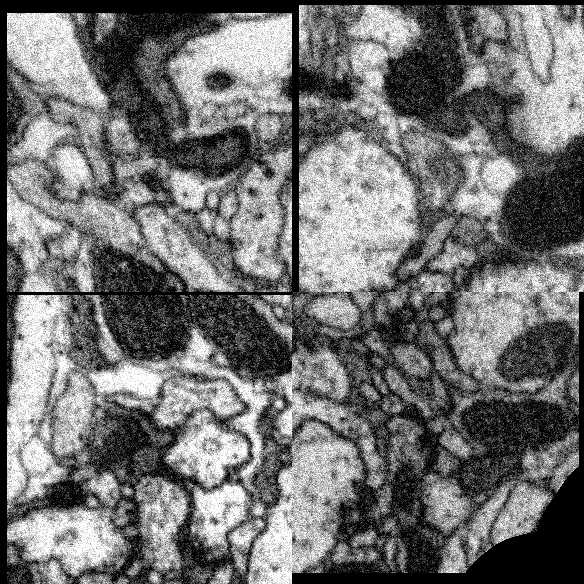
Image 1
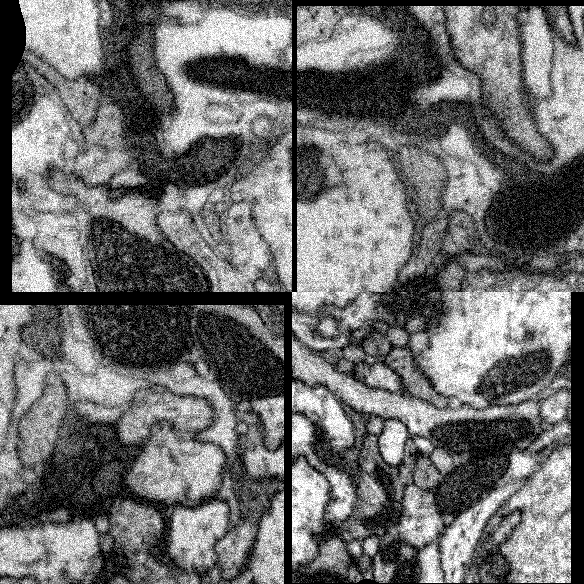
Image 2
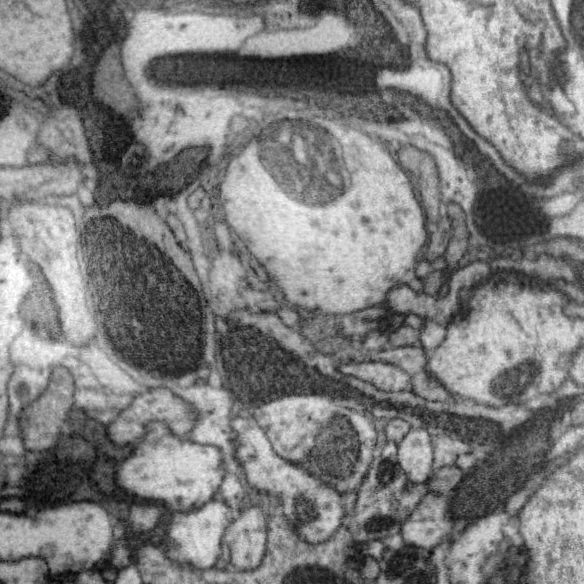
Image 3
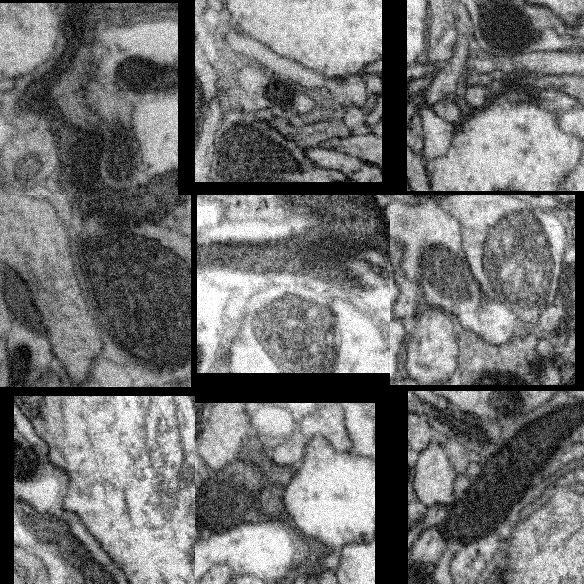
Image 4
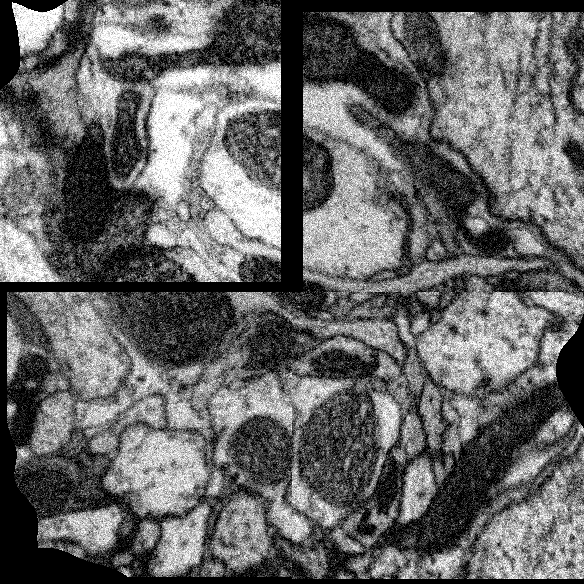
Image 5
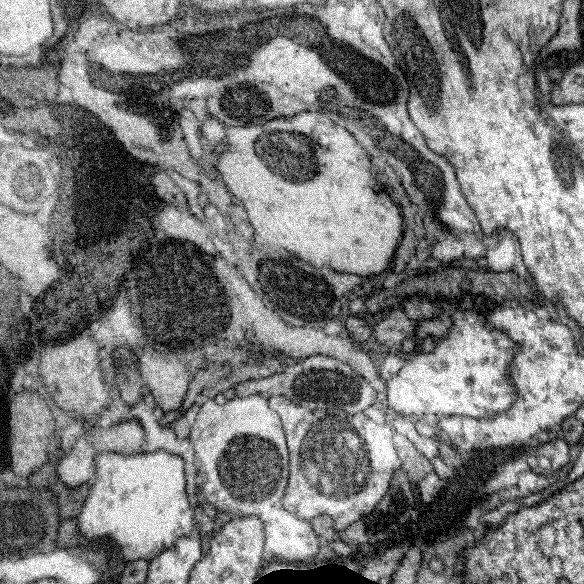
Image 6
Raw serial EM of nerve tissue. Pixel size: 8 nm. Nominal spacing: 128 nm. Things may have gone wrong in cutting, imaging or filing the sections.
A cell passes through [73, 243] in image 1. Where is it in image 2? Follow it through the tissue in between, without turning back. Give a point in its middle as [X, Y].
[58, 234]

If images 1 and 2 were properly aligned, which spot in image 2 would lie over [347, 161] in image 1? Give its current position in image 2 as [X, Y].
[342, 167]

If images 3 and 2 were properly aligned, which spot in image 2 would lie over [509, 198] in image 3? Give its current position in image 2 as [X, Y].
[518, 204]

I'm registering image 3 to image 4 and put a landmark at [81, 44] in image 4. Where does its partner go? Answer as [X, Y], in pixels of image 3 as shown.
[97, 44]

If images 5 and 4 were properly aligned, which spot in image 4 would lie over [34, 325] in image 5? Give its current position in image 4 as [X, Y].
[21, 300]

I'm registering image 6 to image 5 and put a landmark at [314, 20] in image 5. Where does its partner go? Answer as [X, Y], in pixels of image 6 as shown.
[306, 8]

